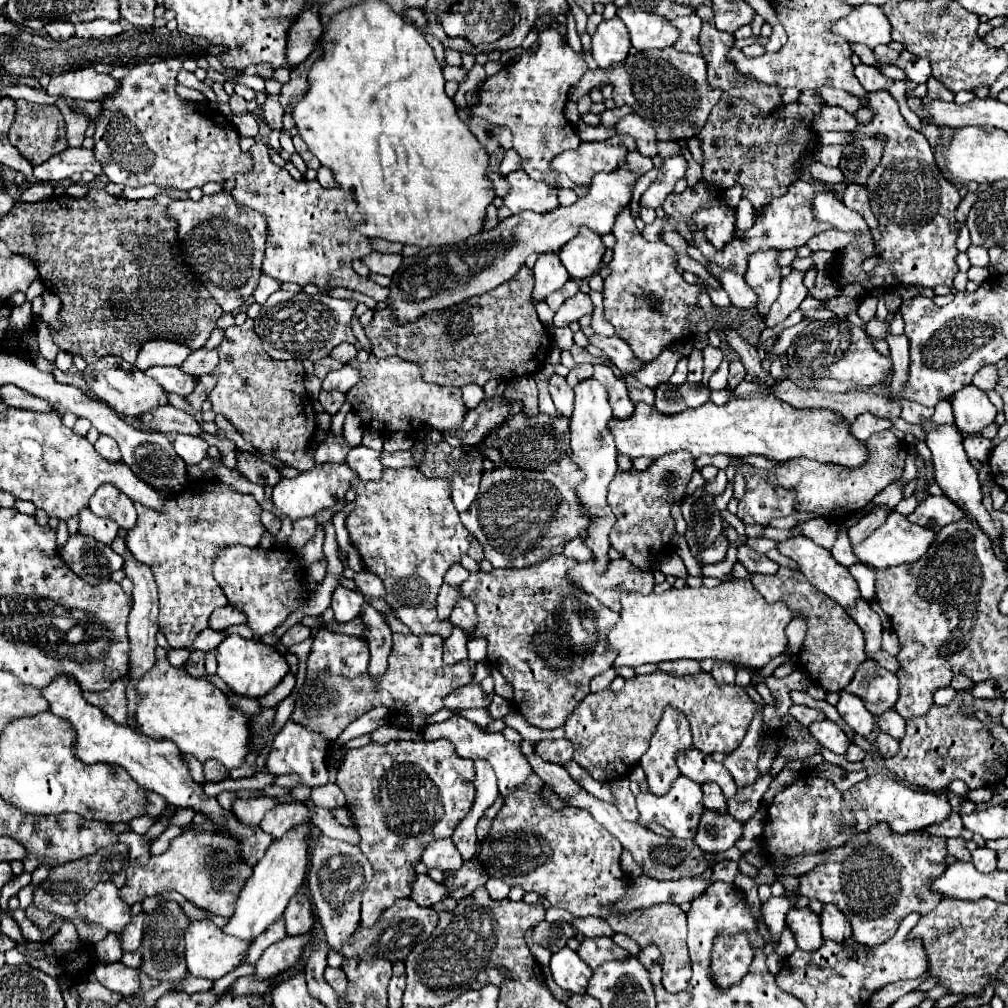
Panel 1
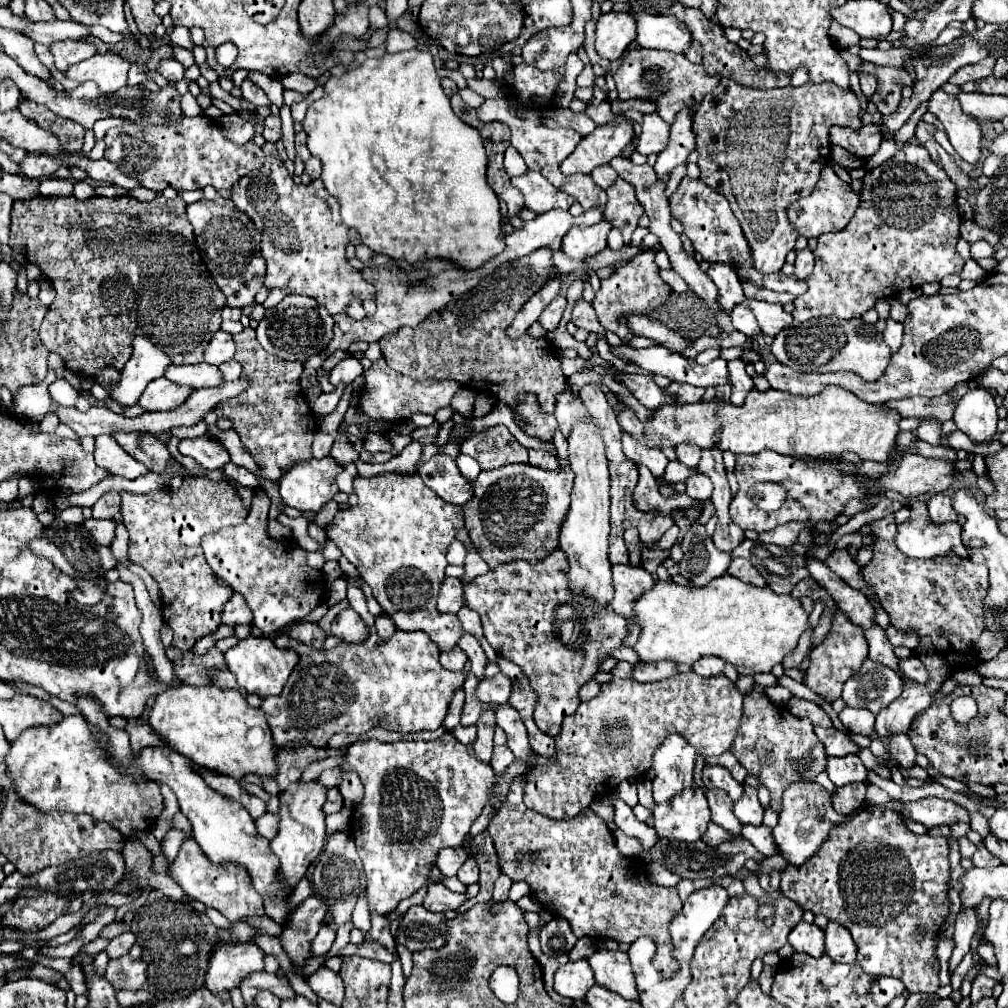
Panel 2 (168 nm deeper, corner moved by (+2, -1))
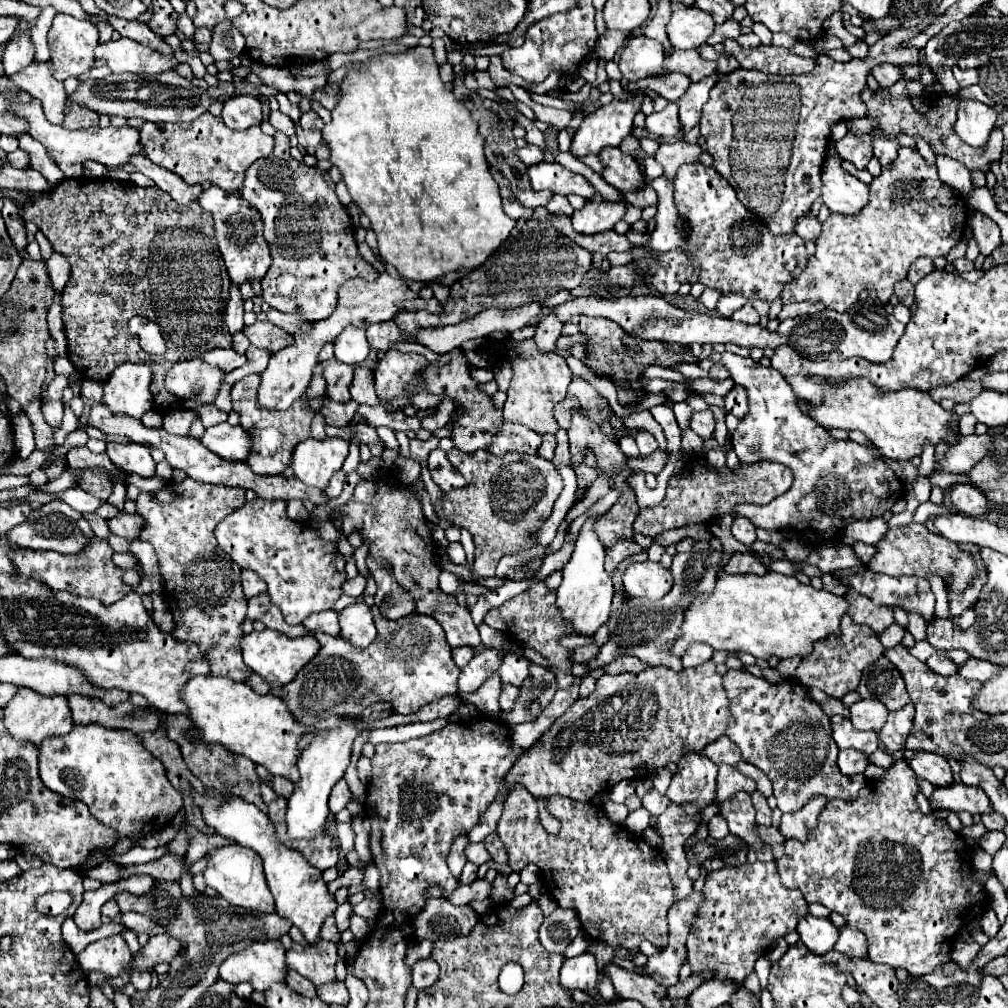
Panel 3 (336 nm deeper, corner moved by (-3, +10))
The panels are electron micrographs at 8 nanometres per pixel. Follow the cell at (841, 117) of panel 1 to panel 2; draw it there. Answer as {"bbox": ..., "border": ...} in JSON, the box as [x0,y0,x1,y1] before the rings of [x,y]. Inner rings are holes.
{"bbox":[831,125,883,159],"border":[[[865,125],[857,131],[847,127],[831,127],[831,143],[847,149],[849,153],[869,159],[879,151],[879,145],[883,141],[883,135],[877,125]]]}

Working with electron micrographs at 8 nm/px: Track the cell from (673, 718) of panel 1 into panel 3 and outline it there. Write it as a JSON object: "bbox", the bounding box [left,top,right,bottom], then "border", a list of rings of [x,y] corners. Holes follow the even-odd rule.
{"bbox":[666,752,718,806],"border":[[[686,752],[678,760],[678,770],[672,776],[666,796],[672,802],[698,802],[708,806],[716,798],[716,774],[718,766],[702,752]]]}

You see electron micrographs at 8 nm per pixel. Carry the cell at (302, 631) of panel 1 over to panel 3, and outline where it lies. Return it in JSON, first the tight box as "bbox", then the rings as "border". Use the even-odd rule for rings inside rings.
{"bbox":[302,610,340,636],"border":[[[324,610],[318,614],[310,614],[306,618],[306,622],[302,622],[308,630],[314,632],[324,632],[330,636],[338,636],[340,634],[340,626],[338,626],[338,614],[334,610]]]}

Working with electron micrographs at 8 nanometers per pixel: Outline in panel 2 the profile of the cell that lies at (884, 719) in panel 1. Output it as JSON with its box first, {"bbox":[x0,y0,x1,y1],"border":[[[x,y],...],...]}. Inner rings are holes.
{"bbox":[889,733,917,769],"border":[[[903,733],[893,735],[893,737],[889,739],[889,753],[891,753],[891,757],[899,763],[901,769],[911,769],[911,767],[915,767],[915,757],[917,757],[917,753],[915,753],[915,749],[913,749],[913,745],[911,745],[911,741],[909,741],[907,735],[903,735]]]}

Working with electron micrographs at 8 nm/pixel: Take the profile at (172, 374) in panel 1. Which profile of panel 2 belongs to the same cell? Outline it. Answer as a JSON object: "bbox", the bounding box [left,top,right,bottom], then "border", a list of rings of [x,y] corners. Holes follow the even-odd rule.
{"bbox":[165,363,223,387],"border":[[[197,363],[197,365],[181,365],[181,367],[167,367],[165,377],[173,383],[179,385],[189,385],[189,387],[217,387],[223,383],[223,373],[219,367],[209,365],[209,363]]]}

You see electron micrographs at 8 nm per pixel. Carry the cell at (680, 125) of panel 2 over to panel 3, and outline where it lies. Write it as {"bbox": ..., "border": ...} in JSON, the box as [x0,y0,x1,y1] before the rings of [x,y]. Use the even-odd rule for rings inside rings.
{"bbox":[678,76,714,140],"border":[[[714,76],[710,78],[704,78],[702,82],[694,82],[690,84],[690,88],[684,92],[684,96],[678,100],[678,106],[680,106],[680,132],[678,132],[678,140],[684,140],[686,132],[690,132],[694,126],[700,124],[700,116],[702,116],[702,106],[706,104],[708,100],[708,92],[710,88],[714,86]]]}

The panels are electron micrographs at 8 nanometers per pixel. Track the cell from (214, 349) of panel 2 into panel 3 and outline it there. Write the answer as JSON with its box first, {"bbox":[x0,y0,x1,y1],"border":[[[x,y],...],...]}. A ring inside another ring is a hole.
{"bbox":[226,284,244,336],"border":[[[232,284],[232,288],[230,288],[230,304],[228,304],[228,310],[226,310],[226,326],[228,326],[228,334],[234,336],[236,332],[242,332],[242,328],[244,328],[242,314],[244,314],[242,298],[240,298],[238,286]]]}

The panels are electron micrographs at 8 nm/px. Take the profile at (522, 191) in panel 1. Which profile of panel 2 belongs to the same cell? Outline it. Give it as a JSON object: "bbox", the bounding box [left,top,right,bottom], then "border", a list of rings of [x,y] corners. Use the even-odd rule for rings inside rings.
{"bbox":[511,171,575,213],"border":[[[527,171],[525,175],[513,177],[511,181],[523,193],[525,207],[535,213],[547,213],[551,209],[569,209],[575,203],[575,197],[553,187],[537,171]]]}

